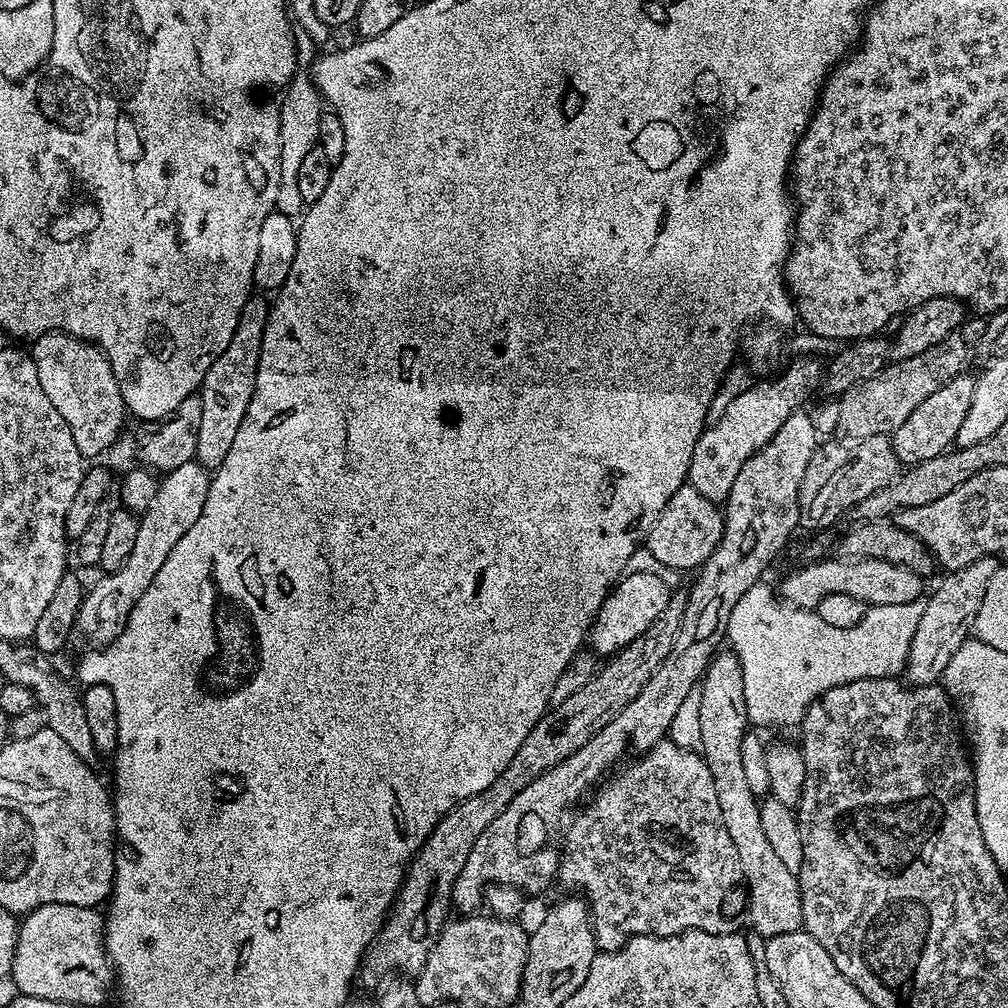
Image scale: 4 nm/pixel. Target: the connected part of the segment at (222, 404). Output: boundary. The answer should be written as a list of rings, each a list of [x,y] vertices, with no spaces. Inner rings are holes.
[[[260,294],[249,295],[248,301],[242,306],[238,326],[234,326],[234,338],[230,338],[230,346],[226,346],[226,350],[222,350],[222,354],[218,354],[218,358],[214,358],[210,370],[206,370],[204,380],[198,389],[198,395],[202,402],[202,422],[198,425],[198,446],[196,447],[195,461],[207,470],[215,470],[218,466],[222,466],[222,462],[226,459],[226,453],[230,451],[234,437],[238,434],[238,426],[242,426],[242,418],[246,418],[246,406],[252,404],[262,334],[266,332],[266,318],[270,307],[269,301],[264,301],[262,297],[264,296]]]

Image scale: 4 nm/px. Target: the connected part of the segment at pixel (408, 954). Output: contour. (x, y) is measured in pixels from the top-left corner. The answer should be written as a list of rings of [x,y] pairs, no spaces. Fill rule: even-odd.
[[[612,658],[605,664],[608,665],[601,672],[599,669],[595,675],[588,679],[582,686],[582,690],[570,694],[570,698],[566,698],[562,707],[553,707],[550,714],[546,714],[540,719],[534,726],[534,730],[530,730],[530,734],[526,734],[526,742],[522,742],[522,746],[518,746],[518,754],[514,754],[514,758],[510,758],[510,766],[506,766],[506,770],[502,770],[502,774],[498,774],[498,778],[493,784],[486,786],[486,790],[482,790],[482,794],[474,794],[469,800],[462,801],[457,808],[451,808],[436,824],[432,835],[424,841],[424,847],[420,848],[409,861],[404,880],[393,901],[393,907],[385,917],[375,943],[368,948],[361,961],[358,980],[364,987],[376,987],[375,989],[377,989],[391,974],[402,976],[420,974],[437,937],[447,923],[448,917],[446,918],[446,916],[452,908],[453,884],[458,878],[458,874],[461,873],[462,866],[466,866],[466,858],[470,858],[470,850],[474,850],[474,842],[478,838],[478,834],[482,834],[482,830],[486,830],[486,826],[490,826],[490,822],[494,822],[494,818],[498,818],[498,814],[502,814],[502,810],[506,810],[506,806],[510,806],[514,797],[522,790],[526,790],[526,786],[530,786],[530,782],[534,782],[534,778],[538,778],[542,773],[565,760],[577,748],[581,748],[595,734],[597,728],[609,724],[632,701],[638,688],[635,683],[632,685],[630,677],[624,676],[623,662],[620,661],[620,658]],[[564,711],[568,711],[572,715],[572,720],[563,720]]]

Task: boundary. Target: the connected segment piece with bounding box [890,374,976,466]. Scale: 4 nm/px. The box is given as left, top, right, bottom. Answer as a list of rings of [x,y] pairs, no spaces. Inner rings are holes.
[[[968,375],[955,376],[950,382],[946,382],[946,386],[942,386],[942,390],[934,390],[934,394],[930,394],[930,398],[926,398],[926,402],[922,402],[922,406],[918,406],[918,410],[914,410],[914,414],[910,414],[910,418],[906,418],[906,422],[902,422],[902,426],[898,426],[898,430],[891,433],[892,449],[900,459],[901,465],[911,466],[922,463],[926,458],[938,458],[956,444],[958,429],[962,427],[962,422],[970,411],[970,402],[974,402],[976,376]]]

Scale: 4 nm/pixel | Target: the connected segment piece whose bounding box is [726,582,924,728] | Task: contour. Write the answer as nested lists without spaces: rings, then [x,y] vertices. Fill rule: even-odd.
[[[767,582],[750,586],[750,590],[738,598],[738,606],[734,606],[730,614],[726,637],[731,651],[736,653],[742,666],[749,725],[756,727],[757,724],[760,728],[768,728],[771,724],[796,726],[803,720],[805,708],[834,686],[859,680],[899,677],[904,671],[904,663],[908,661],[910,642],[914,642],[914,630],[918,630],[923,609],[923,599],[901,605],[874,605],[865,611],[864,617],[856,625],[839,628],[824,622],[816,610],[795,608],[785,603]]]

